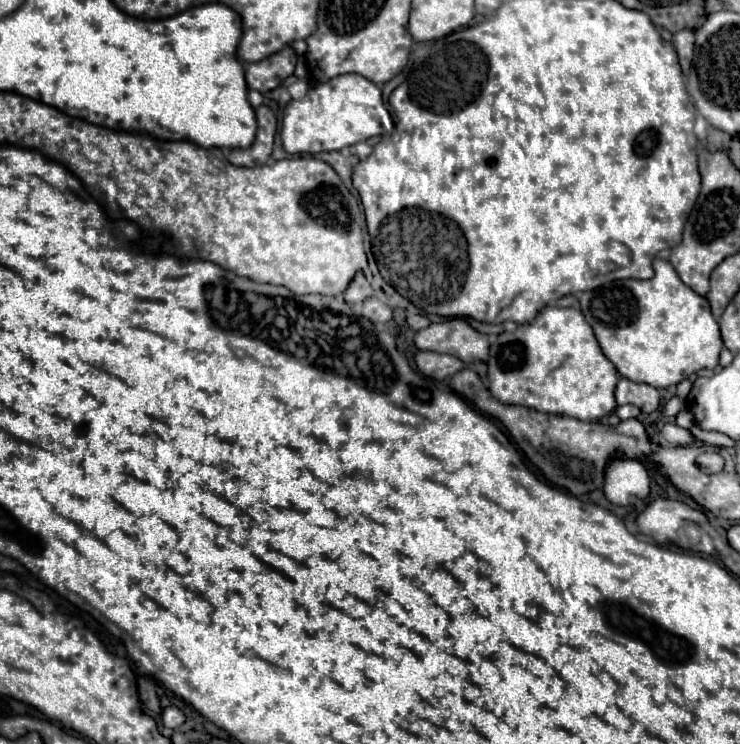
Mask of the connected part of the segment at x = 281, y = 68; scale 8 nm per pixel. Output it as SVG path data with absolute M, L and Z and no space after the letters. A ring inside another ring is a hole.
M286 46L282 52L258 62L246 66L246 82L250 90L258 90L262 94L274 90L280 86L284 78L288 78L294 72L296 56L290 46Z

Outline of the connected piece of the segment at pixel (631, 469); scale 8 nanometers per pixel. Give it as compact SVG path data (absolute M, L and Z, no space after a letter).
M614 458L606 468L604 494L618 506L628 506L634 498L644 500L650 494L648 470L636 460Z

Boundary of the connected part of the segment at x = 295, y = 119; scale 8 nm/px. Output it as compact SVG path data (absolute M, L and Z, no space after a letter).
M342 74L310 88L300 100L290 100L284 110L280 136L288 154L318 154L342 150L372 136L390 135L393 119L382 98L382 90L360 74Z

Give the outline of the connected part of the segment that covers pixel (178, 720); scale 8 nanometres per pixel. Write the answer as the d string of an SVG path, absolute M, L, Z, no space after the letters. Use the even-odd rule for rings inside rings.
M176 706L164 708L160 714L162 714L162 724L164 724L166 728L178 728L178 726L184 722L184 714L182 714Z

